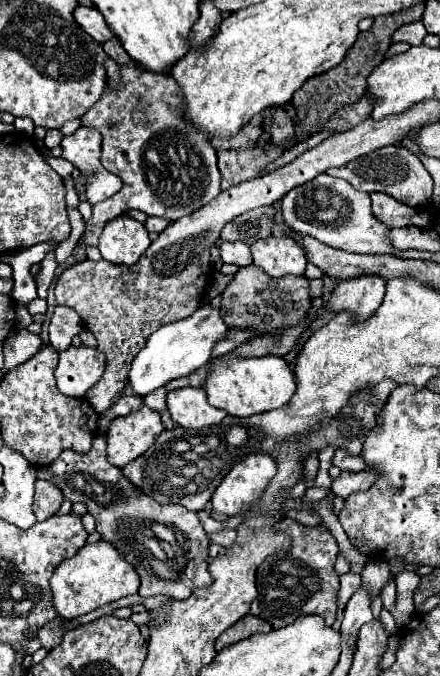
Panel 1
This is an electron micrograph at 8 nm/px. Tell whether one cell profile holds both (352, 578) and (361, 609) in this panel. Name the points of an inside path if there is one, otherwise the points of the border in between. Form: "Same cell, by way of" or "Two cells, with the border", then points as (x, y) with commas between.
Two cells, with the border (343, 620), (346, 604), (349, 602), (351, 595), (353, 595), (353, 593), (355, 593), (355, 591), (359, 589), (359, 587), (362, 584)

